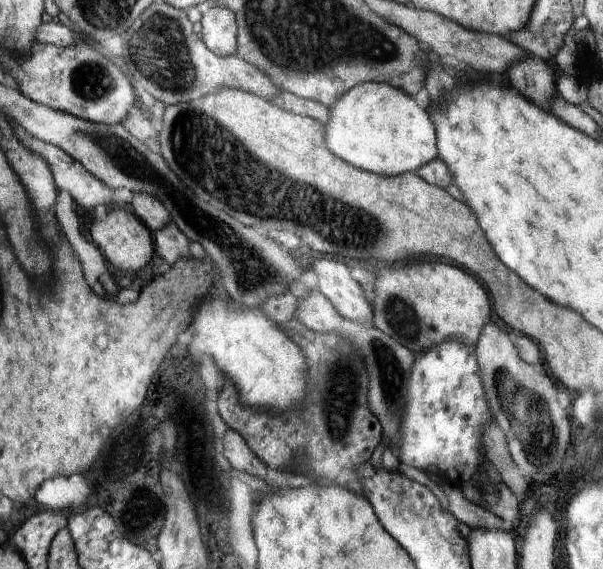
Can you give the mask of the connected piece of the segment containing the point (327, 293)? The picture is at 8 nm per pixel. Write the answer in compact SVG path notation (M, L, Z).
M316 258L311 260L310 270L313 270L318 276L317 290L330 300L338 314L351 321L368 320L368 322L373 322L373 306L364 297L364 291L360 284L350 275L349 262L342 258L335 260Z

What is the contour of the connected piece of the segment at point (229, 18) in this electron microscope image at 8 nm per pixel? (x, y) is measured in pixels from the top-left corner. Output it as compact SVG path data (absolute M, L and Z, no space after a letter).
M208 4L203 8L200 33L204 44L218 56L225 57L237 52L237 20L226 7Z

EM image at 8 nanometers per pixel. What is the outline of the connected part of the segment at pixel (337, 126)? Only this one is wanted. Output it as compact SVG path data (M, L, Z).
M370 81L352 87L330 106L331 117L325 125L325 141L332 154L360 170L378 175L395 177L405 172L414 173L427 162L439 156L435 126L428 118L428 112L421 108L403 90L388 83Z

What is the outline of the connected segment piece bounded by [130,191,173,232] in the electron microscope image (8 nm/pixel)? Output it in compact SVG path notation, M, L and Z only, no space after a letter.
M144 191L134 194L130 208L152 232L162 229L173 220L166 207L156 197Z

